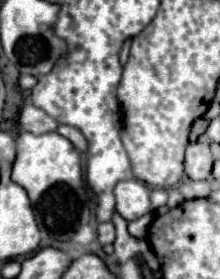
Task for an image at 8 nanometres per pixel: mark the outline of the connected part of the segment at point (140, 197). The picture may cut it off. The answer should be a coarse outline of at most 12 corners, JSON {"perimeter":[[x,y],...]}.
{"perimeter":[[136,179],[114,187],[116,211],[134,221],[150,213],[150,189]]}

